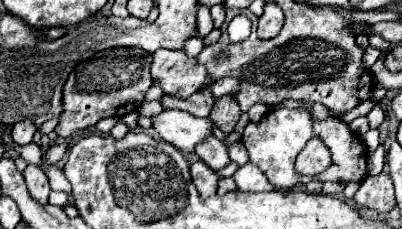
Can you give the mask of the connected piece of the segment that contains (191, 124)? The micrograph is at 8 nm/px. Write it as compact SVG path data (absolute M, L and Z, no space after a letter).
M162 110L154 116L154 130L162 136L162 140L184 154L190 154L200 142L212 136L212 120L196 118L184 110Z

